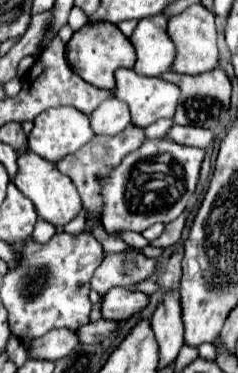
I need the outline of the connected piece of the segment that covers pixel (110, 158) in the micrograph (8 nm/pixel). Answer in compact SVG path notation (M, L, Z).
M129 125L123 133L115 135L115 137L101 137L95 135L93 141L89 141L89 145L81 147L77 153L63 157L61 161L55 163L55 167L65 173L73 185L77 187L81 199L83 199L83 207L87 211L87 217L99 217L101 215L101 187L97 185L99 177L105 177L105 173L109 173L109 169L117 167L121 163L121 157L125 157L125 153L141 147L141 143L145 141L145 133L141 127L137 125Z

